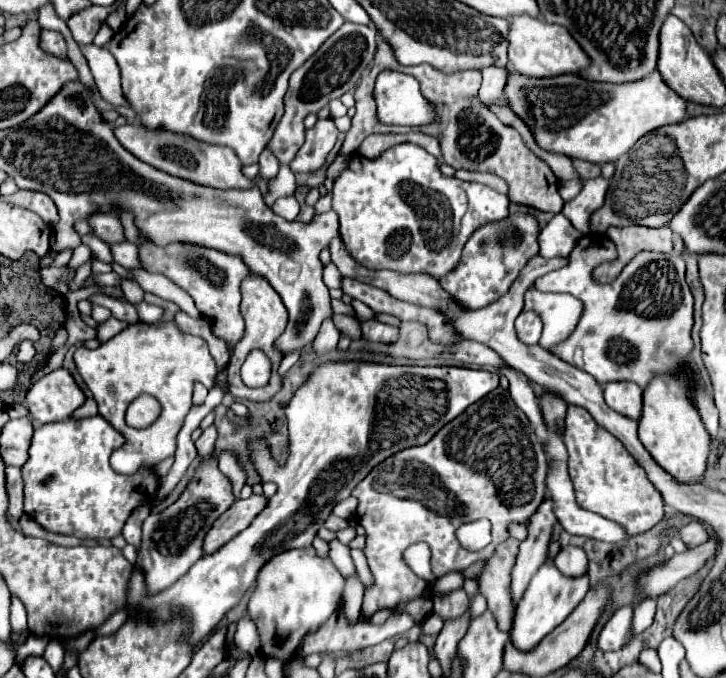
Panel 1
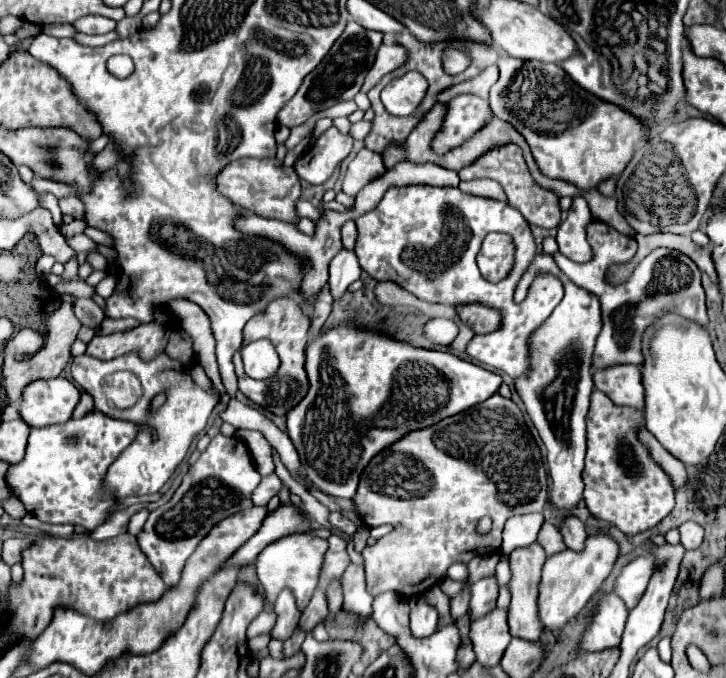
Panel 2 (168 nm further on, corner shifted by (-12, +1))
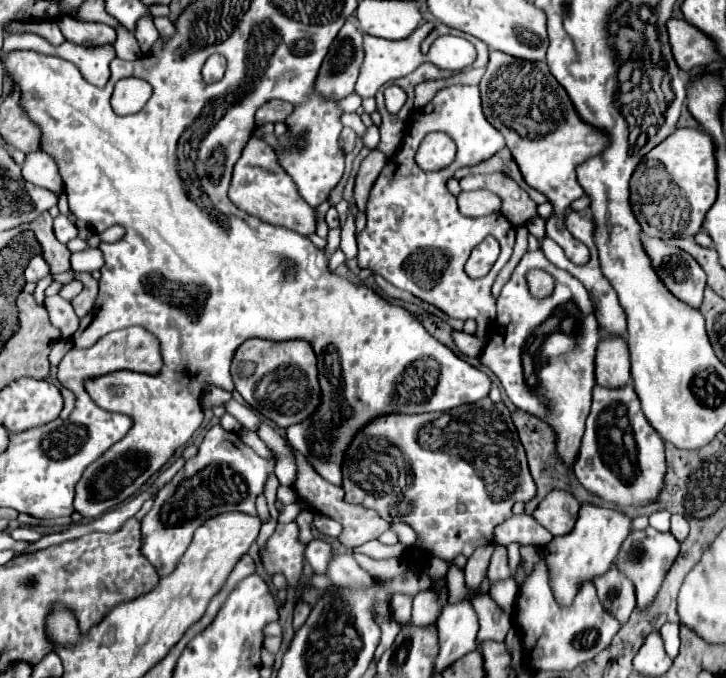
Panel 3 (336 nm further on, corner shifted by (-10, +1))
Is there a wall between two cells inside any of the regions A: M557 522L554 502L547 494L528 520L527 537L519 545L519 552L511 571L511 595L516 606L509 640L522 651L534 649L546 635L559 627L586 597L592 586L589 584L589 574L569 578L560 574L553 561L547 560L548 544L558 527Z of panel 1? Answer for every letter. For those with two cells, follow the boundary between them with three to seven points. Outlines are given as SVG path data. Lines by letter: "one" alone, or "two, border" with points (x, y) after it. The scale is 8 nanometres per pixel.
A: two, border (546, 559), (531, 576), (517, 604)

